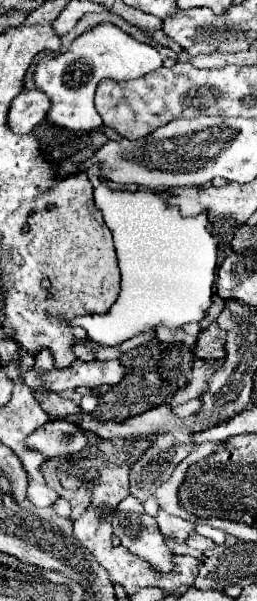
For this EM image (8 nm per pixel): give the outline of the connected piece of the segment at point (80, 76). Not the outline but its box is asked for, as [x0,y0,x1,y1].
[35,23,163,133]

